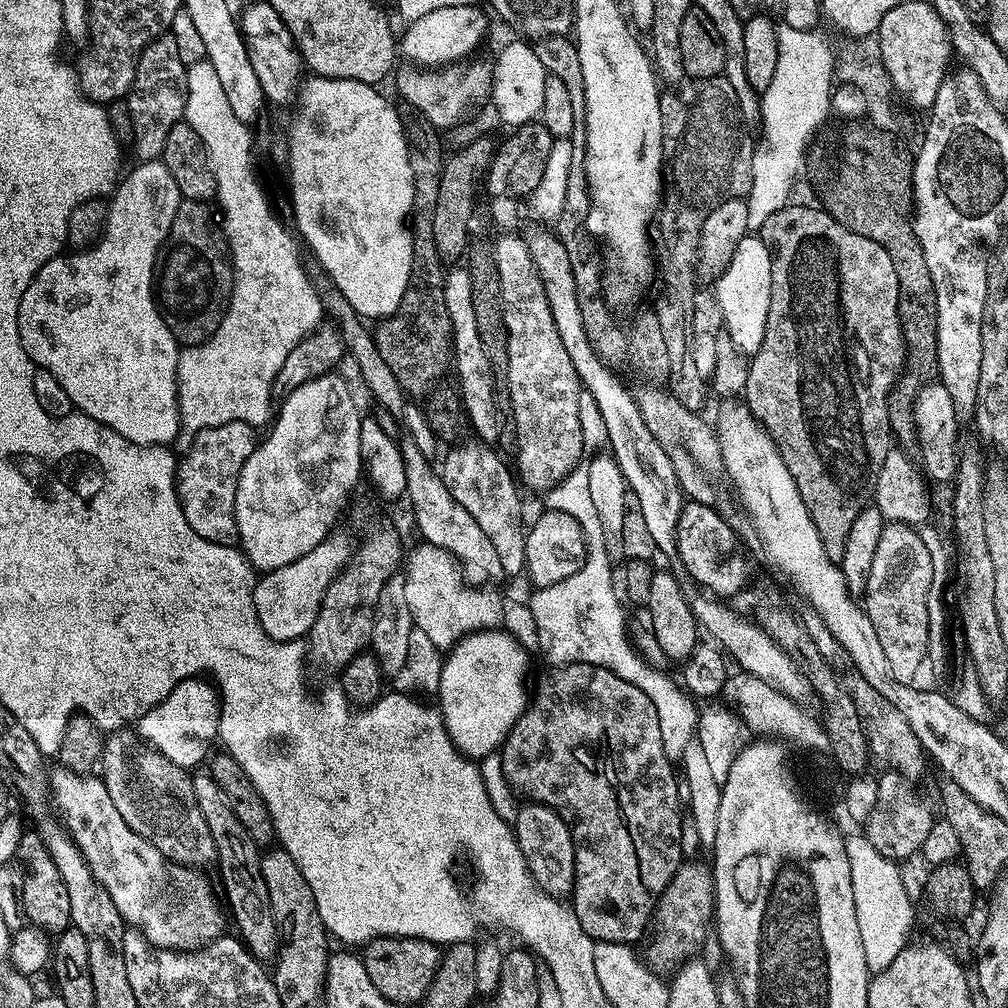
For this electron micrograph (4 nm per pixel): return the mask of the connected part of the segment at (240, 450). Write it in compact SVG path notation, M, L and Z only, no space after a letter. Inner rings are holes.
M226 422L222 426L207 428L192 437L185 447L189 448L185 450L184 457L179 457L176 465L176 493L186 514L186 522L190 522L190 530L194 530L198 538L231 548L239 545L234 502L242 466L246 466L246 458L254 454L258 443L256 432L257 429L246 422Z

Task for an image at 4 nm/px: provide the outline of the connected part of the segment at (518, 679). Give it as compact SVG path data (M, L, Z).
M480 629L464 636L445 657L440 684L436 696L438 707L451 741L461 753L472 760L481 760L493 755L508 736L510 729L527 707L530 698L526 690L530 662L523 644L509 631L497 629Z

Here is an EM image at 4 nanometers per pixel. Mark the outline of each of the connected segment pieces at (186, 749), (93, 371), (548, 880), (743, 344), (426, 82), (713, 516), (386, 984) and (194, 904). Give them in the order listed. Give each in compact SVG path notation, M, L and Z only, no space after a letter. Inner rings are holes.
M184 679L138 721L139 735L153 748L170 758L176 765L191 769L207 759L206 744L219 735L221 695L204 696L204 692L188 692L188 679Z
M149 160L136 164L137 168L125 175L119 181L115 189L114 197L116 201L108 204L108 221L104 231L103 240L98 241L93 248L87 252L76 252L75 254L61 254L55 256L42 270L36 272L36 277L26 286L26 294L22 294L20 299L20 309L18 310L18 330L20 331L20 341L26 350L26 354L37 368L44 368L70 394L70 402L73 409L84 415L94 418L97 424L105 424L110 430L122 434L130 444L162 444L171 445L180 435L180 407L176 401L176 367L180 357L181 345L176 343L174 334L166 326L162 318L160 308L156 305L154 295L154 273L156 271L156 258L160 255L160 250L164 246L164 240L170 234L170 226L174 222L174 214L178 210L182 199L178 190L178 182L174 182L174 174L157 160Z
M528 802L522 806L514 819L514 831L527 868L544 893L557 900L567 899L573 890L574 876L574 846L569 828L560 815L544 804Z
M749 234L738 242L738 250L730 258L716 284L716 304L724 315L725 327L736 345L748 354L762 346L766 334L766 318L770 310L770 266L772 255L759 235Z
M474 59L452 62L439 70L421 70L416 66L408 66L412 68L404 68L401 72L399 69L394 76L396 88L408 99L407 103L411 107L419 108L435 128L447 130L454 124L462 123L484 99L487 101L491 97L493 65L489 61Z
M685 503L676 527L676 556L680 564L709 593L732 596L749 583L748 560L736 541L736 532L715 512L712 504Z
M379 936L370 940L362 948L362 959L374 990L397 1006L419 1005L440 965L441 949L428 940L413 936Z
M65 766L57 767L50 772L51 807L56 807L55 815L59 823L71 836L78 850L82 850L82 858L86 858L94 878L98 878L106 894L114 898L114 906L118 906L118 914L122 914L125 925L137 928L152 943L152 947L169 948L170 951L181 954L198 952L225 935L225 909L216 905L212 884L200 873L203 871L196 866L168 860L162 854L162 850L158 850L149 840L142 838L142 834L130 830L130 826L126 826L126 818L118 814L118 806L114 806L114 801L110 799L110 790L106 790L99 775L81 774Z

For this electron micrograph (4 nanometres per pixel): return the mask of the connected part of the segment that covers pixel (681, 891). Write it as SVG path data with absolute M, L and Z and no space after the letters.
M692 860L681 863L680 869L670 878L666 890L658 898L656 908L648 920L644 939L639 941L638 955L644 965L661 978L671 977L689 961L701 955L700 947L713 931L716 915L716 880L707 863Z

